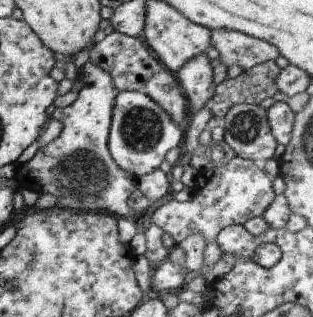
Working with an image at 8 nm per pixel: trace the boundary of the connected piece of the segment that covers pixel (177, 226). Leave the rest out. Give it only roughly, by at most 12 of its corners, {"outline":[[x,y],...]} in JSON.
{"outline":[[236,156],[203,168],[188,203],[169,201],[152,223],[176,245],[217,241],[222,228],[263,217],[273,179]]}

